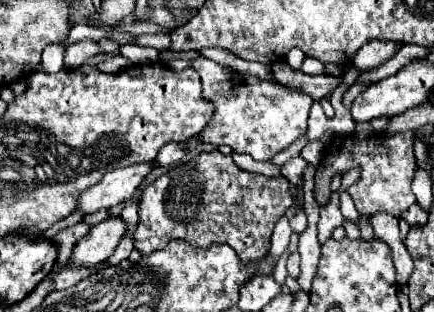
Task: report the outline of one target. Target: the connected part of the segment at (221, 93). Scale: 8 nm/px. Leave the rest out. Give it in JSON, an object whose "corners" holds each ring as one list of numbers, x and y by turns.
{"corners":[[205,57,169,63,172,69,199,71,203,83,203,99,207,99,215,111,207,127,199,133,201,143,209,145,229,145,235,153,247,153,255,161,269,161,275,153,287,149,297,137,307,133,307,117,311,109,311,97,301,91,289,91,275,81,263,81,251,75,229,75,225,67]]}

